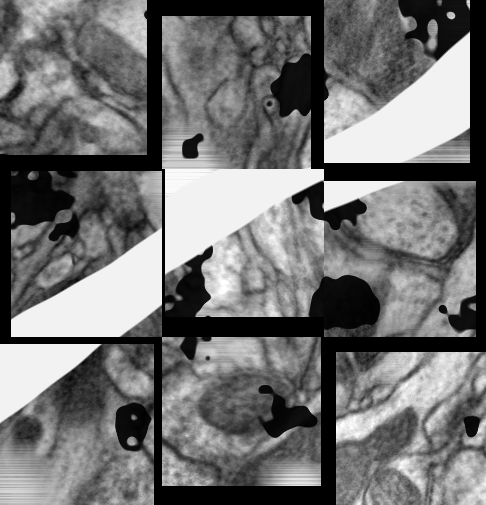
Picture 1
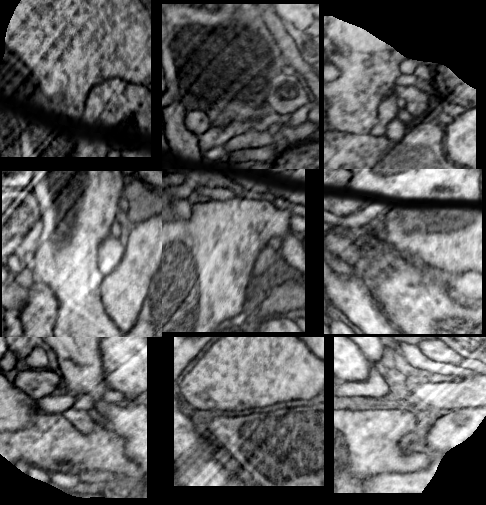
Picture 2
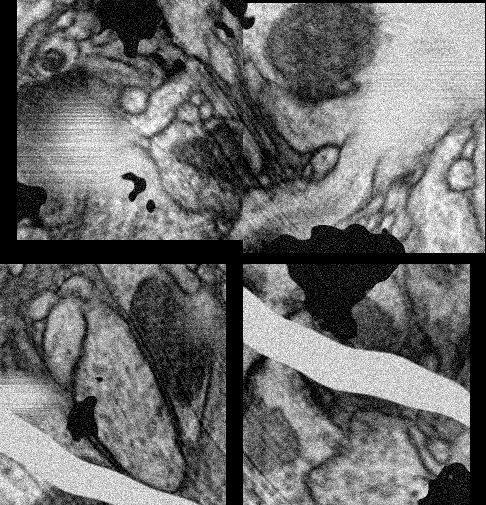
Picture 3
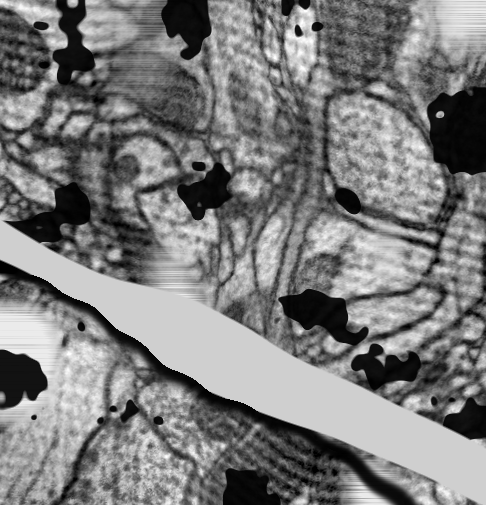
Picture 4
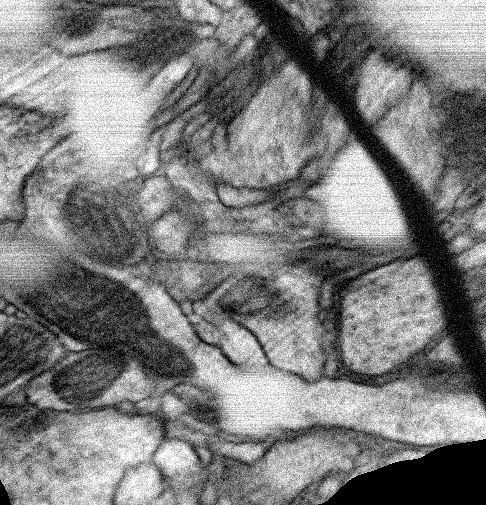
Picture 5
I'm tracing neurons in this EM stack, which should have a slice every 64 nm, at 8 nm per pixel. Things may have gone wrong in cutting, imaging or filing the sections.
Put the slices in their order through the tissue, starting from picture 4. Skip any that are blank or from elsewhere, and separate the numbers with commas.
4, 5, 1, 2, 3

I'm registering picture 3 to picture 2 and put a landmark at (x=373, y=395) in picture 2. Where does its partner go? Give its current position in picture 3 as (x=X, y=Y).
(x=89, y=280)

